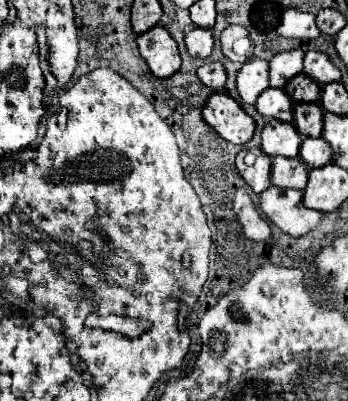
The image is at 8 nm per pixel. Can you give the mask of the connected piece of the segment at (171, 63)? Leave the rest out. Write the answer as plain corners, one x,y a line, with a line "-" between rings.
160,24
138,36
138,48
140,54
146,58
152,74
158,78
172,76
182,66
176,40

